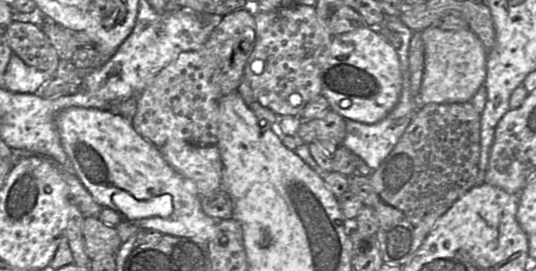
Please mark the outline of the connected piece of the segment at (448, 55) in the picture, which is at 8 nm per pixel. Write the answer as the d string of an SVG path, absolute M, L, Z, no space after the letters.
M428 27L421 31L424 44L425 67L419 94L421 105L429 103L460 103L471 101L477 90L484 85L487 69L488 52L480 39L471 29L457 31L442 30L439 27Z

